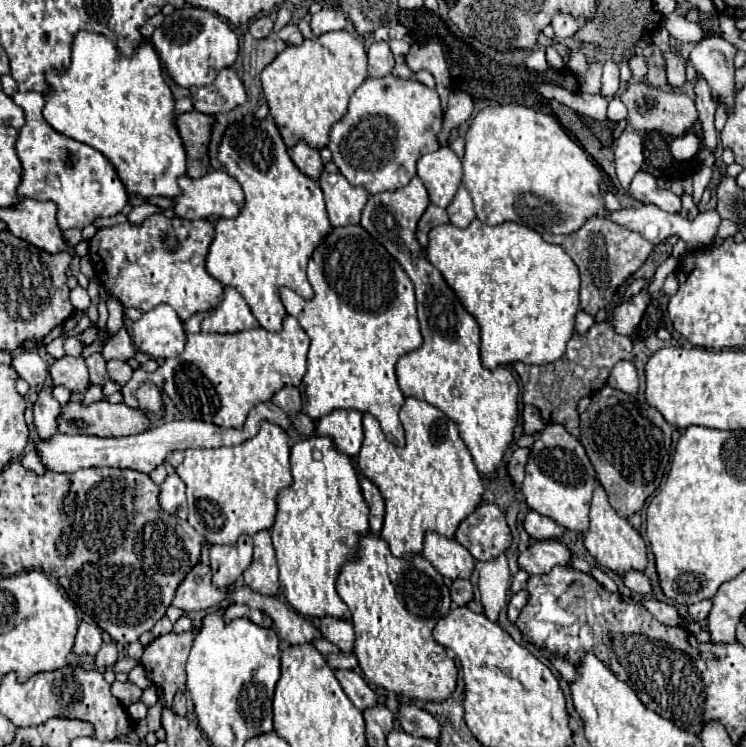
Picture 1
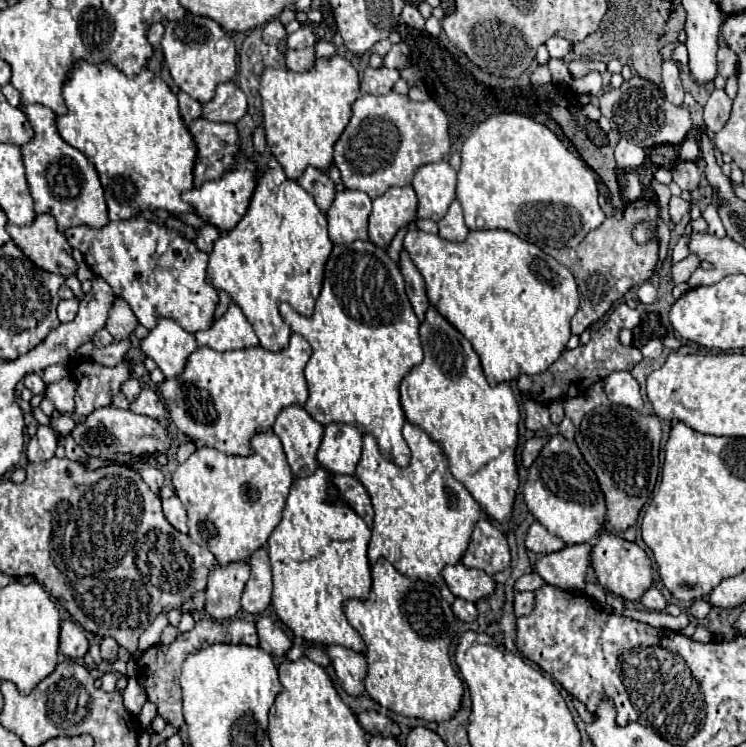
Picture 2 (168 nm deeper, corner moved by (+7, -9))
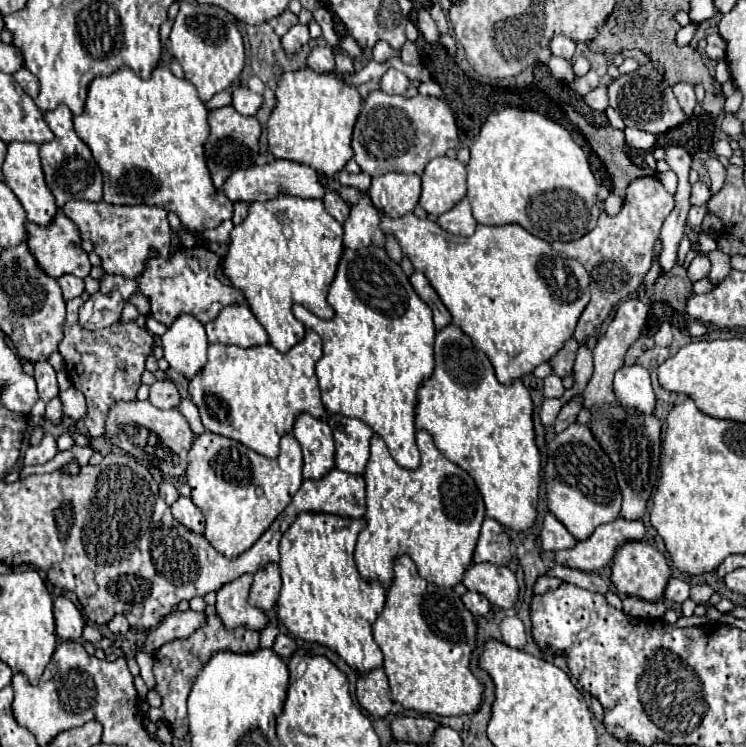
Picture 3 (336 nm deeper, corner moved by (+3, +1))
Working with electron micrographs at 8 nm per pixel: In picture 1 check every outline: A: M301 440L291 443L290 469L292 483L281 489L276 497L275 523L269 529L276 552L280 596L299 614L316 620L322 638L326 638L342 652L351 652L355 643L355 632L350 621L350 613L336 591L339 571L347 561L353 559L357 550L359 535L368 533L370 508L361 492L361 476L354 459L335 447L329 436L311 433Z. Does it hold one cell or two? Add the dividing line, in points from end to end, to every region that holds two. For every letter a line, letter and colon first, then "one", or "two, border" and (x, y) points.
A: two, border (316, 620), (323, 615), (333, 615), (349, 621)

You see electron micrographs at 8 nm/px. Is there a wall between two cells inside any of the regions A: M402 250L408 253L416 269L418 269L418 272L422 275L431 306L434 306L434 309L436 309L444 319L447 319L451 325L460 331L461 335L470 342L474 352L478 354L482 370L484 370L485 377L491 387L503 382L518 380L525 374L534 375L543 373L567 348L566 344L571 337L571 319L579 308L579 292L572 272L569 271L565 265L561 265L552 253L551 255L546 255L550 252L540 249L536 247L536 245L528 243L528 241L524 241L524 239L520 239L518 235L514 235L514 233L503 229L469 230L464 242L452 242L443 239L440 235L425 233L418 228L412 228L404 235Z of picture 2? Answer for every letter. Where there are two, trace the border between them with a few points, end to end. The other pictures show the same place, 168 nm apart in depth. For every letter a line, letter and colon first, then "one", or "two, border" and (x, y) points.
A: one

